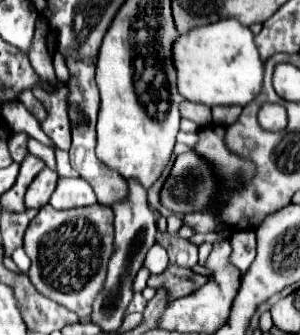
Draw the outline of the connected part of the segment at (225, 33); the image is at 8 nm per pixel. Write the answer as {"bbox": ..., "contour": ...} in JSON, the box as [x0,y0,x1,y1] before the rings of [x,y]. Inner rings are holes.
{"bbox":[172,19,264,105],"contour":[[[222,19],[204,27],[180,33],[172,45],[178,93],[194,103],[214,105],[248,105],[262,89],[264,63],[254,45],[254,33],[236,19]]]}

